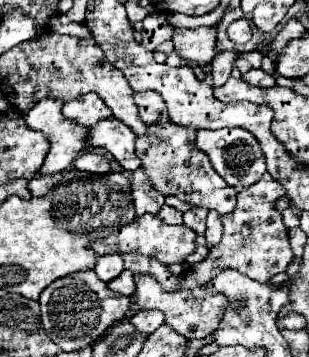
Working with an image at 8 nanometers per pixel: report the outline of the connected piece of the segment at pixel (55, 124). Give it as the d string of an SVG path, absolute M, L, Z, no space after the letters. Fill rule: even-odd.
M44 97L44 99L40 99L40 101L24 115L26 125L28 125L30 129L34 129L34 131L44 133L46 139L50 141L50 151L48 151L48 155L46 155L46 159L44 159L44 165L42 165L42 169L40 169L40 175L54 175L54 173L60 173L60 171L68 169L68 167L74 163L74 159L76 159L76 157L84 151L84 147L86 147L88 129L82 127L82 125L78 125L78 123L74 123L74 121L70 121L70 119L66 119L66 117L62 115L62 105L64 105L64 103L58 101L58 99Z

